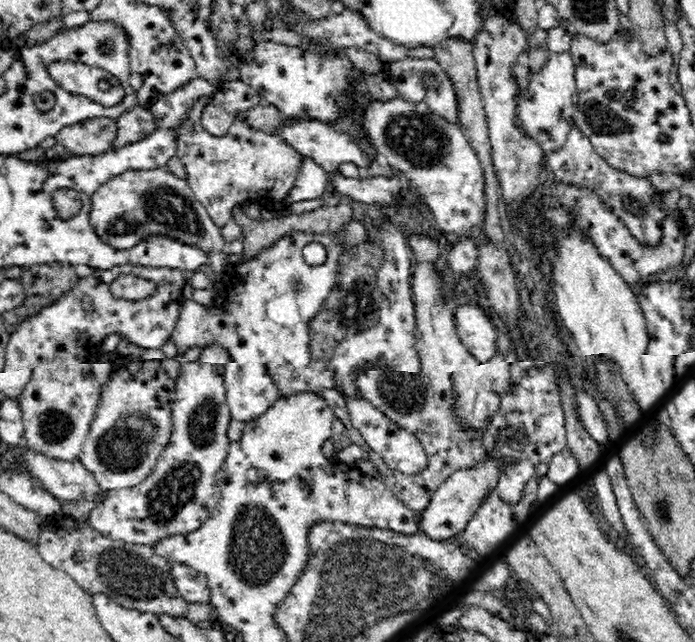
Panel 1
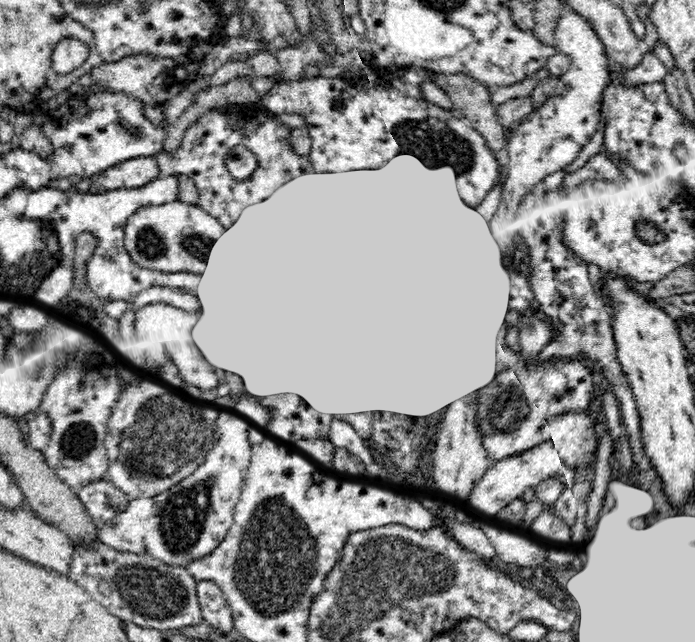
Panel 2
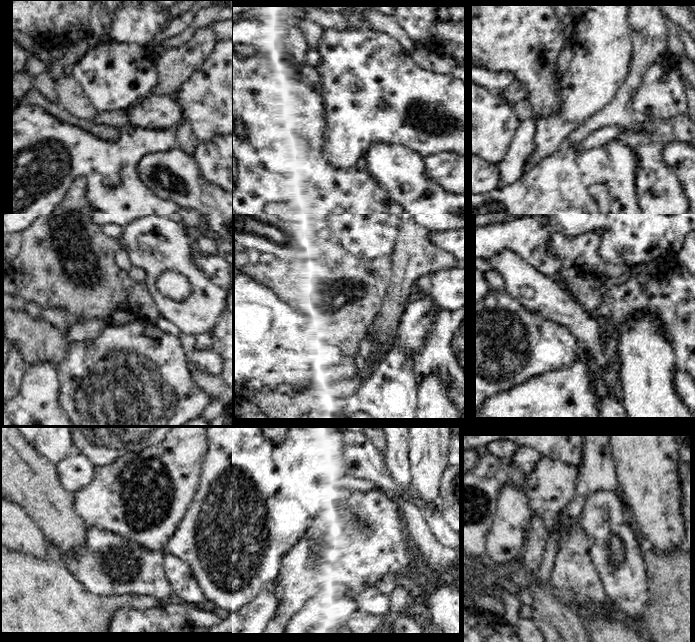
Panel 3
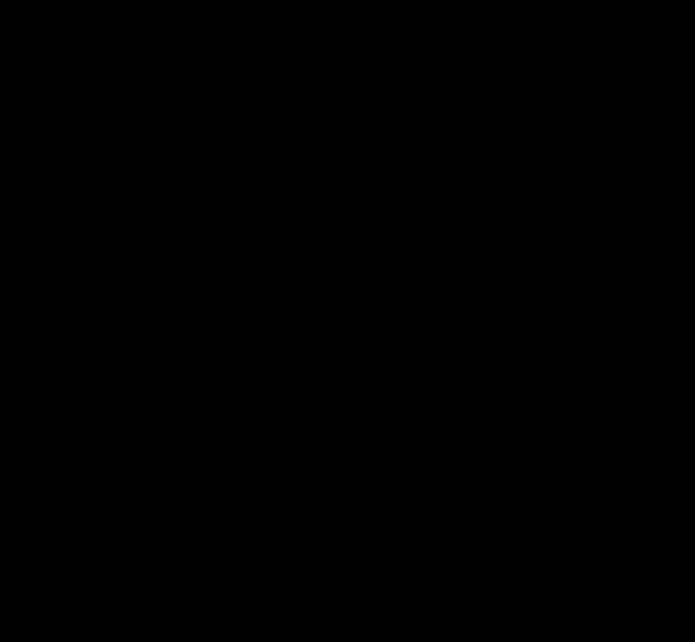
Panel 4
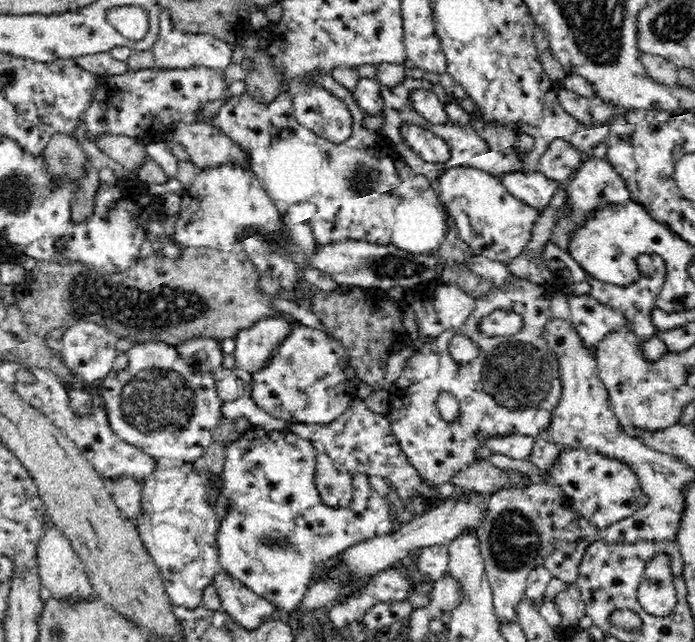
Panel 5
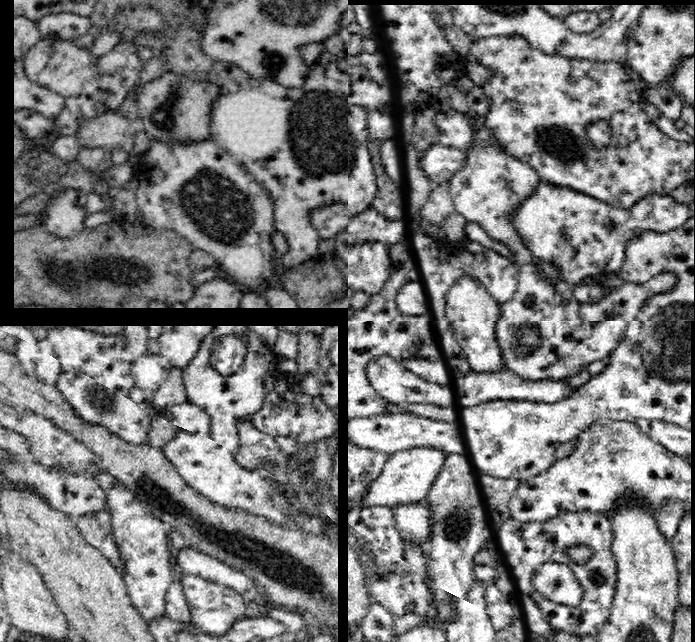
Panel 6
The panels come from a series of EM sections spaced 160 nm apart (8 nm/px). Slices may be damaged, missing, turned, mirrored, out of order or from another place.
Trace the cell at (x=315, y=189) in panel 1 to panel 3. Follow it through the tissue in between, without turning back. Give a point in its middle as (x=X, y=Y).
(x=431, y=112)

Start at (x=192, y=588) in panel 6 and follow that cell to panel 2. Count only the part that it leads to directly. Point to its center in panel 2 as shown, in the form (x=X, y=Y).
(x=216, y=611)

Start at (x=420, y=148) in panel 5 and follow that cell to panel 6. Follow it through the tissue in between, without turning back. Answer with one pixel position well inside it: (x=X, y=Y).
(x=321, y=145)

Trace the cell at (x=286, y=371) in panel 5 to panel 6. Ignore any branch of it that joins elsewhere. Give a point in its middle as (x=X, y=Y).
(x=228, y=399)

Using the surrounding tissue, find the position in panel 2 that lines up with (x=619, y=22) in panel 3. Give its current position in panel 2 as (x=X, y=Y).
(x=600, y=63)

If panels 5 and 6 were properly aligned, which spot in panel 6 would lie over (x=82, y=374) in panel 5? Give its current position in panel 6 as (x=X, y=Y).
(x=26, y=382)

